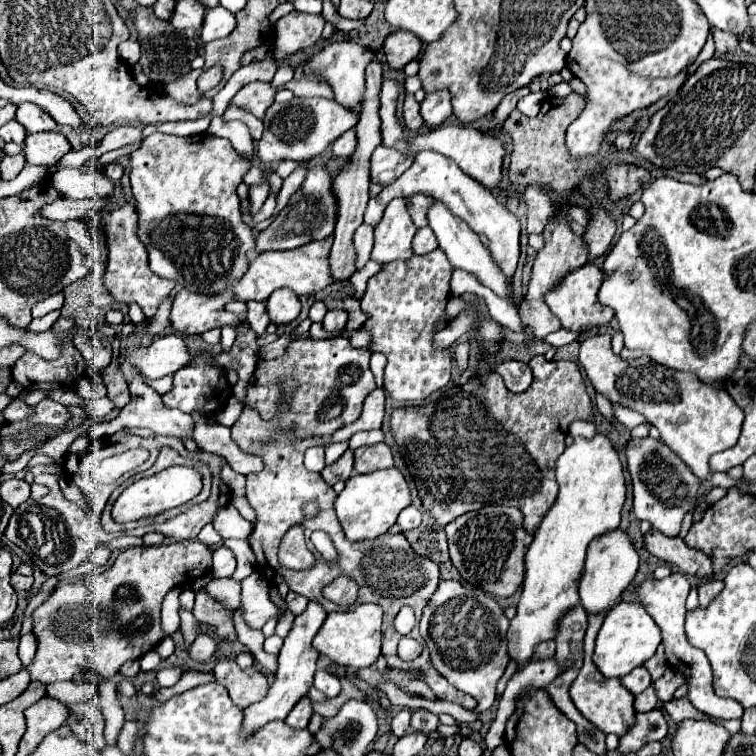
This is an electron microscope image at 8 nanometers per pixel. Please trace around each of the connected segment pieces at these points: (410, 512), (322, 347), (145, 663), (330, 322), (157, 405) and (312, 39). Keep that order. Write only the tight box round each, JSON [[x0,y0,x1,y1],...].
[[398,505,422,531],[244,337,376,439],[140,649,160,671],[324,309,348,331],[88,373,194,439],[274,11,324,61]]

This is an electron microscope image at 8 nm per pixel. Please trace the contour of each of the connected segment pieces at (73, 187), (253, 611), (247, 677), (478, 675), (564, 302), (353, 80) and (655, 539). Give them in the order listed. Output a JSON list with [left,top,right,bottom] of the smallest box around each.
[[52,167,112,199],[240,571,284,629],[214,659,268,709],[420,581,510,711],[546,265,614,331],[306,41,372,113],[644,529,712,577]]

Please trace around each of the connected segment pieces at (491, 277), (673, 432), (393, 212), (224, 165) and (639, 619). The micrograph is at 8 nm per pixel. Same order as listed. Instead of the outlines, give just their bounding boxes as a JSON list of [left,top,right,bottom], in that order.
[[426,199,508,295],[580,333,744,479],[372,199,416,265],[130,133,254,295],[594,601,662,695]]

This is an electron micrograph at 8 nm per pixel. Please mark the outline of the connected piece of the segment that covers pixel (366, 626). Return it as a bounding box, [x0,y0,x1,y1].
[312,603,382,671]

